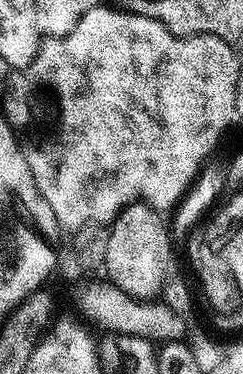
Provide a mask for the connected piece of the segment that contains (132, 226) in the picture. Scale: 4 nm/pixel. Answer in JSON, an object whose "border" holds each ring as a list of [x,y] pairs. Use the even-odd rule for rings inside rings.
{"border":[[[140,202],[129,204],[113,219],[107,238],[107,258],[104,275],[108,283],[114,284],[136,300],[152,301],[162,295],[168,266],[174,259],[173,244],[165,229],[166,217]]]}

